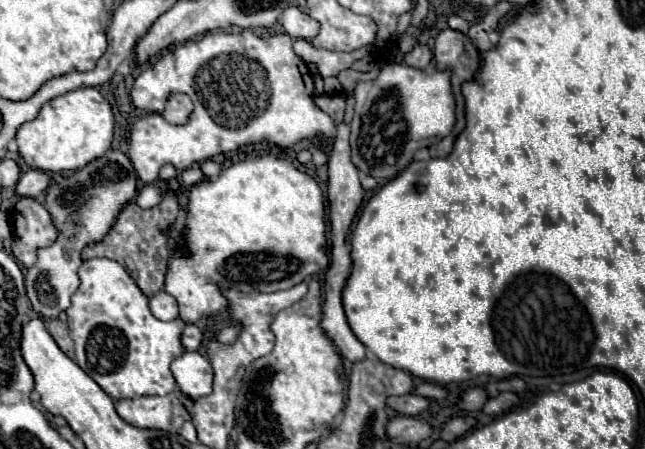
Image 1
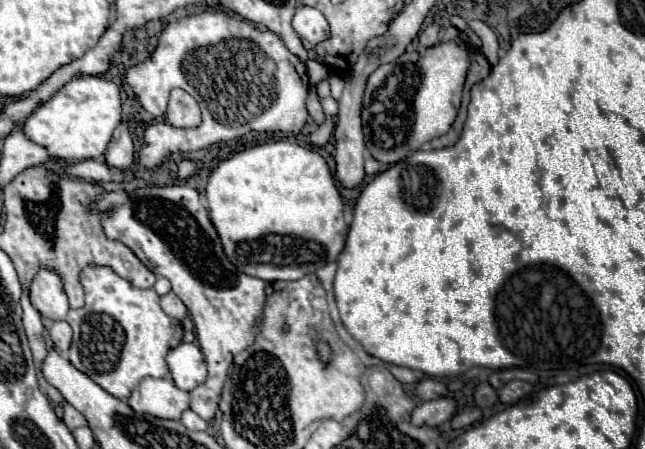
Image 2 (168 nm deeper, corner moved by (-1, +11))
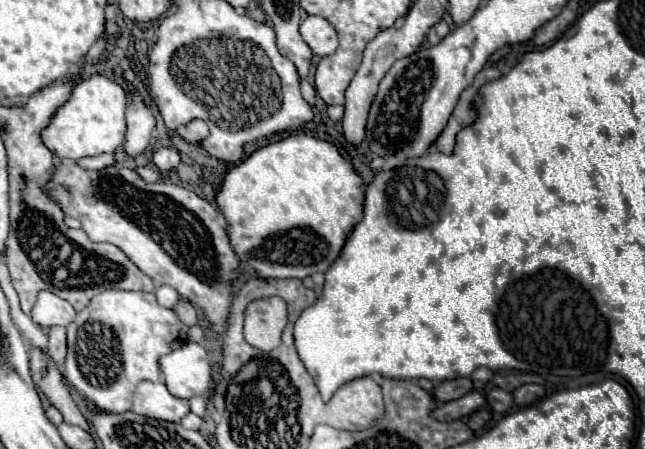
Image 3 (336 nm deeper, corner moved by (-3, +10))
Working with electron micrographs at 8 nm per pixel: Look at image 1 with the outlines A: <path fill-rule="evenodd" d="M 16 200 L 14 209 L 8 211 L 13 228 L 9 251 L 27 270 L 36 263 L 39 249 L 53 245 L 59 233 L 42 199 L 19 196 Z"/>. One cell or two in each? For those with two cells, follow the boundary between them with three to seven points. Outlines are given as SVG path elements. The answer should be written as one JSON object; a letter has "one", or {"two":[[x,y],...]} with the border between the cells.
{"A":"one"}

